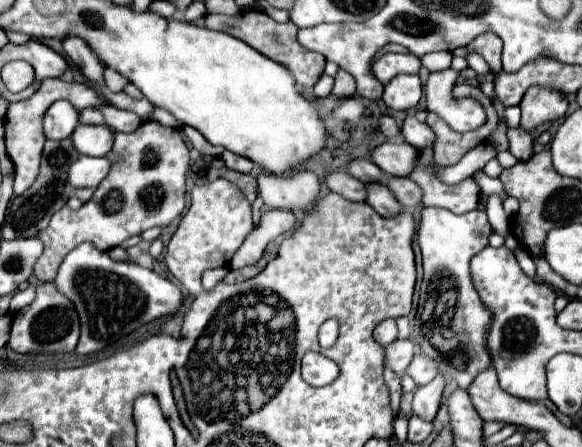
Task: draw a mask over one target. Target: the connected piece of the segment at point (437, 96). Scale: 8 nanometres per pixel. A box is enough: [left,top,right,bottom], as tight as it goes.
[425,80,485,132]

